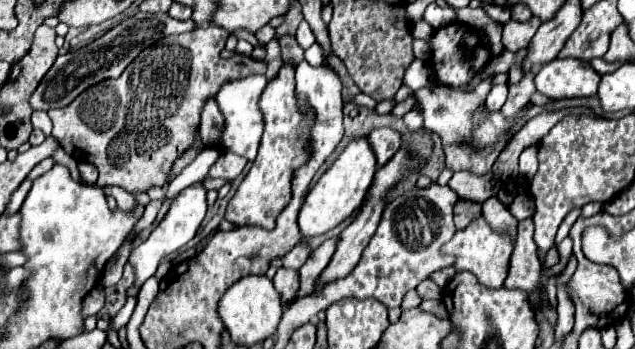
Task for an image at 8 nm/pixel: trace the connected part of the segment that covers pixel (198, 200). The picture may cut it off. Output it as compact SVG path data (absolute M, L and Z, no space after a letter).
M198 181L198 183L188 185L174 197L166 215L162 217L158 227L150 233L150 237L140 247L134 247L130 251L128 263L134 269L134 287L140 287L148 277L152 277L156 273L156 267L164 255L170 255L176 249L184 247L188 241L192 241L200 223L204 221L204 217L206 217L206 187L204 187L204 181Z

